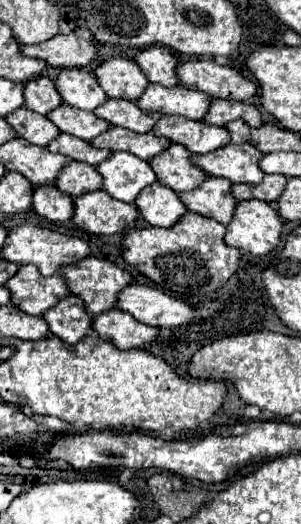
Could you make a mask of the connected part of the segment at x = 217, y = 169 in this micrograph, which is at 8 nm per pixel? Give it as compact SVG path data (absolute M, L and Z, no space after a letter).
M224 145L222 149L210 151L206 155L192 155L190 161L206 175L224 177L232 183L248 183L258 185L264 177L262 169L258 167L262 153L250 145Z

